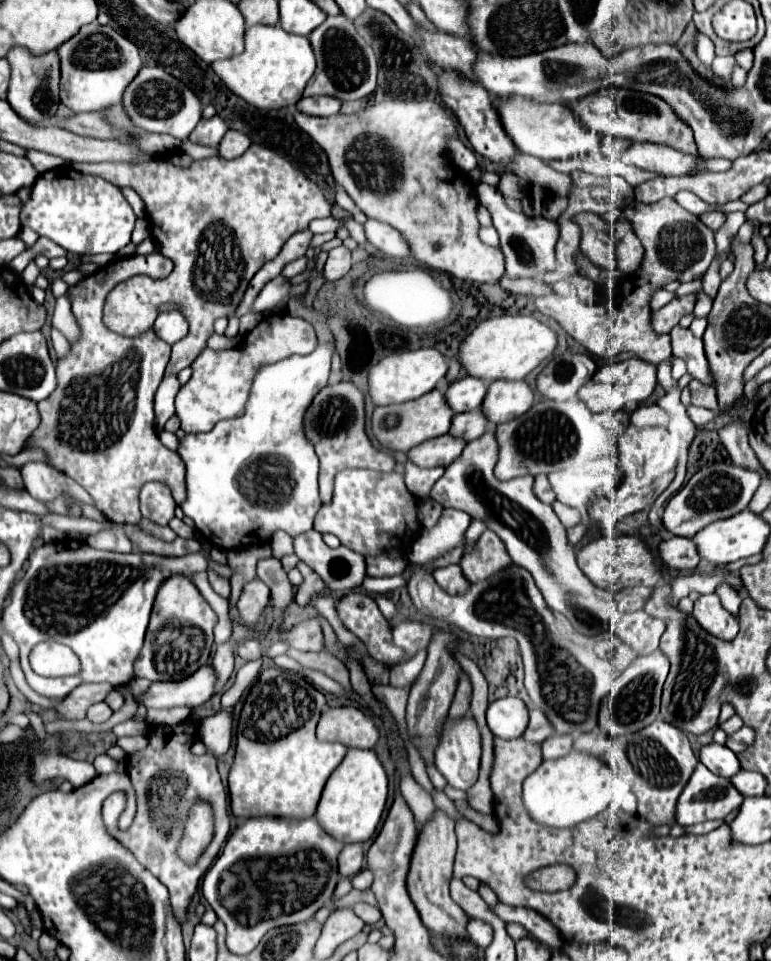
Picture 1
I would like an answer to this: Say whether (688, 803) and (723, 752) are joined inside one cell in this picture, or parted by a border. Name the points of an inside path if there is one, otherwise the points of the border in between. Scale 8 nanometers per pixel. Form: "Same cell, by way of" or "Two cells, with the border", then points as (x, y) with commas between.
Two cells, with the border (698, 761), (707, 766), (713, 774), (730, 779)

